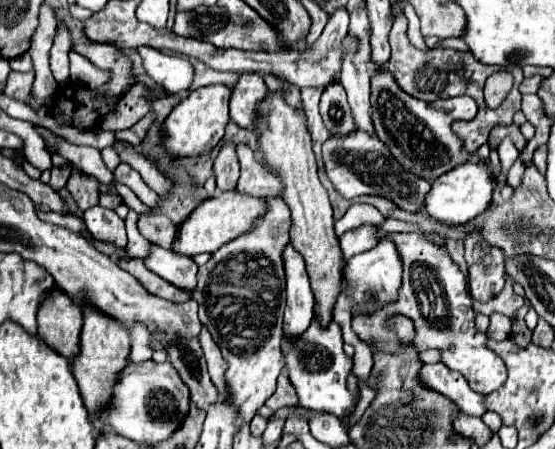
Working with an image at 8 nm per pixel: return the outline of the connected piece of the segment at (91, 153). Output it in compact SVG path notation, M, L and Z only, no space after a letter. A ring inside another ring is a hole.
M35 126L36 133L42 135L44 141L52 143L56 147L56 153L62 155L64 159L68 159L74 167L82 169L88 175L98 177L102 183L110 183L112 181L112 171L108 171L108 167L104 165L102 157L100 157L100 149L96 147L80 147L80 145L72 145L70 141L62 139L58 133Z

